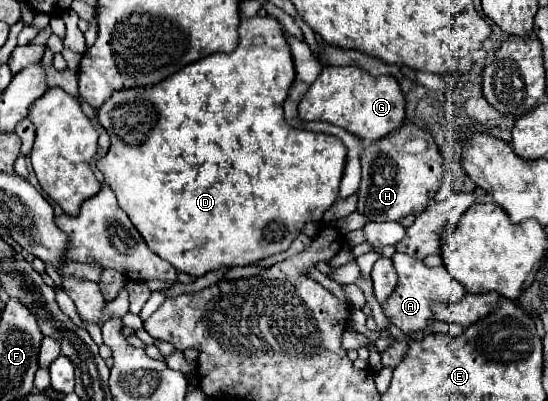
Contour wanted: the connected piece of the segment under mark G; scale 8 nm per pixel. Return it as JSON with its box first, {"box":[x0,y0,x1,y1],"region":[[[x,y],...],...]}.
{"box":[299,67,405,141],"region":[[[323,67],[317,81],[299,103],[299,117],[303,121],[327,121],[349,133],[377,141],[391,131],[397,131],[405,121],[405,97],[395,77],[371,77],[357,67]]]}

